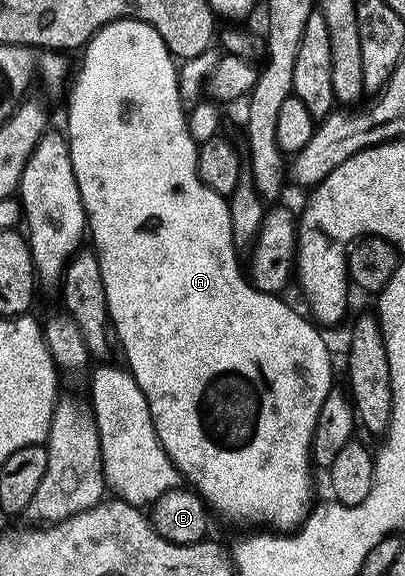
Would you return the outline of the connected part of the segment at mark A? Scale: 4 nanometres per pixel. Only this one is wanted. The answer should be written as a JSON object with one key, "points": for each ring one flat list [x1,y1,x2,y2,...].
{"points":[[115,21,114,24,105,27,102,32,97,33,96,36,88,42,86,48,83,50,82,56,84,56,84,62,80,65,80,74,78,74,78,72,75,74,74,80,70,85,72,94,68,97,68,129,66,128,66,136,68,146,70,147,72,162,74,163,74,175,78,179,78,187,82,191,82,199,84,200,84,206,88,212,90,241,93,241,94,244,92,245,94,246,97,259,100,260,102,281,105,283,110,325,114,330,115,336,117,333,117,335,120,336,121,343,124,344,124,357,128,360,126,365,131,372,132,378,138,383,138,387,142,387,142,391,150,403,150,411,152,412,152,418,156,424,158,439,162,443,164,450,170,455,170,459,176,464,177,469,179,469,181,478,183,478,195,492,199,493,215,512,217,509,226,520,249,521,252,525,260,525,256,527,267,527,272,531,299,530,314,512,314,504,312,505,312,469,314,470,312,440,314,439,314,431,318,427,318,415,322,411,322,403,326,403,326,399,330,396,334,388,334,382,332,382,332,353,328,350,328,345,324,342,323,335,319,333,321,330,317,328,307,316,304,318,302,314,295,313,286,302,280,301,284,299,281,299,279,296,271,293,263,293,255,289,252,286,251,280,246,276,245,270,244,273,240,270,240,261,238,259,240,257,238,256,234,243,234,231,232,230,229,202,225,200,225,198,219,197,214,191,210,191,202,183,200,172,198,171,198,155,200,151,198,144,191,135,189,129,189,114,186,112,183,96,180,93,180,69,172,54,169,53,166,43,162,39,162,35,158,35,158,31,154,31,154,27,150,27,141,21]]}

